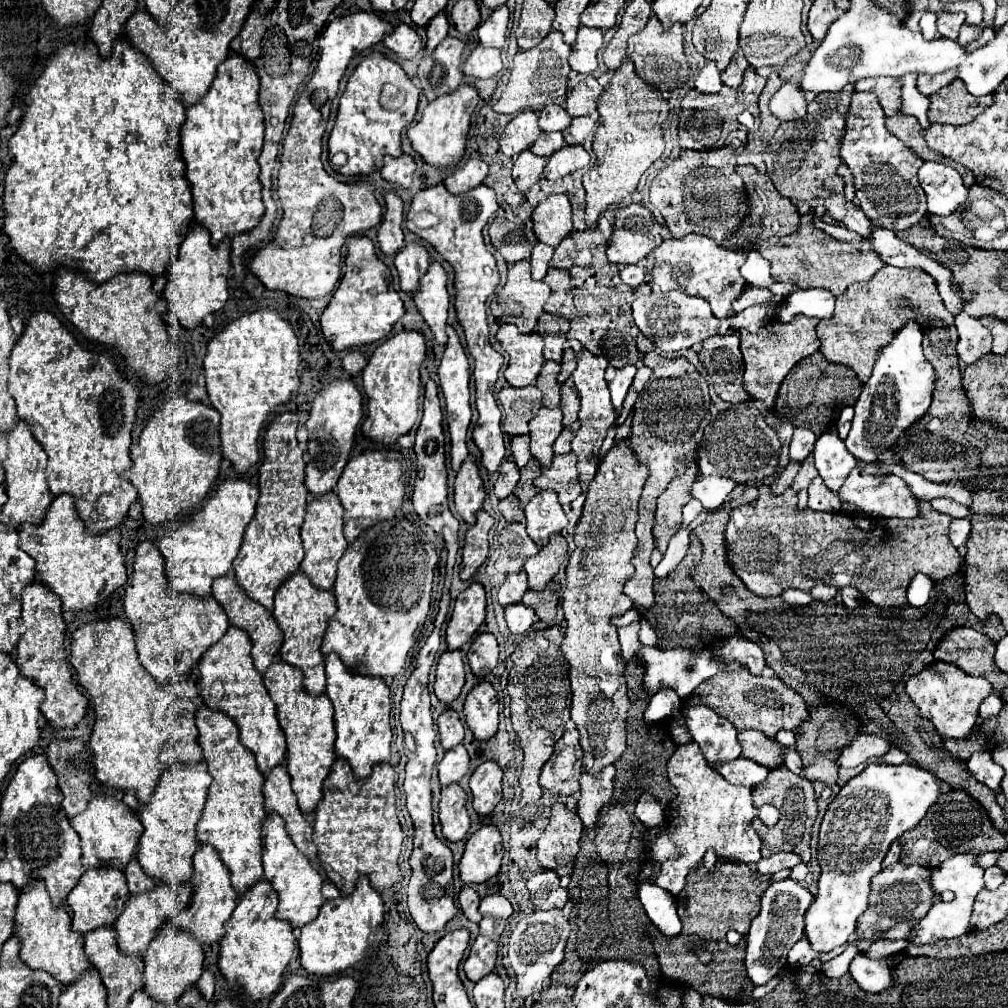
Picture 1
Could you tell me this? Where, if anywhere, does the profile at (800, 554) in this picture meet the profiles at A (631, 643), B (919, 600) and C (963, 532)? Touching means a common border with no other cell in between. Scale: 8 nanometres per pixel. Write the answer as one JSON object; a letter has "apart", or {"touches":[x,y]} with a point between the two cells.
{"A":"apart","B":{"touches":[912,579]},"C":{"touches":[951,541]}}

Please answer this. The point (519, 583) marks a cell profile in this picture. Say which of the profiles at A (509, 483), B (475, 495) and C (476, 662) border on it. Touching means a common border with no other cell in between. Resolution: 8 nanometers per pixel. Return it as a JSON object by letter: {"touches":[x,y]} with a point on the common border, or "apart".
{"A":"apart","B":"apart","C":"apart"}

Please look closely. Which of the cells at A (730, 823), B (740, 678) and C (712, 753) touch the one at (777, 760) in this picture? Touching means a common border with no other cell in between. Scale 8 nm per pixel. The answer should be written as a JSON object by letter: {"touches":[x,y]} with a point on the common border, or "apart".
{"A":"apart","B":{"touches":[761,731]},"C":{"touches":[739,743]}}

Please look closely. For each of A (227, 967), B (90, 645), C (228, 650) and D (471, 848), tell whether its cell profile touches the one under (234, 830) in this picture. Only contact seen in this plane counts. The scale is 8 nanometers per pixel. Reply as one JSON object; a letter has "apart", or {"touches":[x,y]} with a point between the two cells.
{"A":{"touches":[251,886]},"B":{"touches":[197,736]},"C":{"touches":[239,736]},"D":"apart"}

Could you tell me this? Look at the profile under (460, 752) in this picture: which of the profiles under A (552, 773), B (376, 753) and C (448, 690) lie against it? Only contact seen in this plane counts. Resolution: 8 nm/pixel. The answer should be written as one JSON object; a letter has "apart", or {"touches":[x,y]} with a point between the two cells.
{"A":"apart","B":"apart","C":"apart"}

